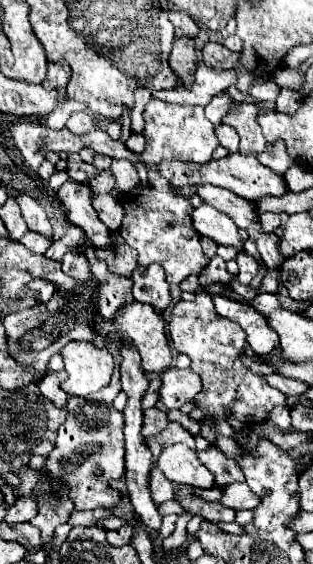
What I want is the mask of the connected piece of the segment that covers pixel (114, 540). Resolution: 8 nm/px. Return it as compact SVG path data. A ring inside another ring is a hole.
M124 525L120 529L114 529L114 531L108 531L106 533L106 539L110 545L114 547L122 547L122 545L128 545L132 541L132 527L130 525Z

